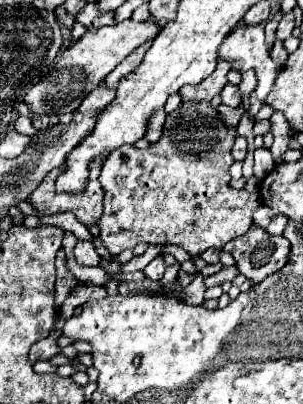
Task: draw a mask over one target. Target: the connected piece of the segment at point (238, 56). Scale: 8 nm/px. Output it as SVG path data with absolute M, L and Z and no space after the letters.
M254 25L254 27L236 27L228 37L222 41L218 49L218 57L228 61L232 69L236 71L256 71L258 77L258 87L256 87L256 97L260 101L266 101L280 67L270 59L268 49L264 47L266 43L264 37L264 27Z

